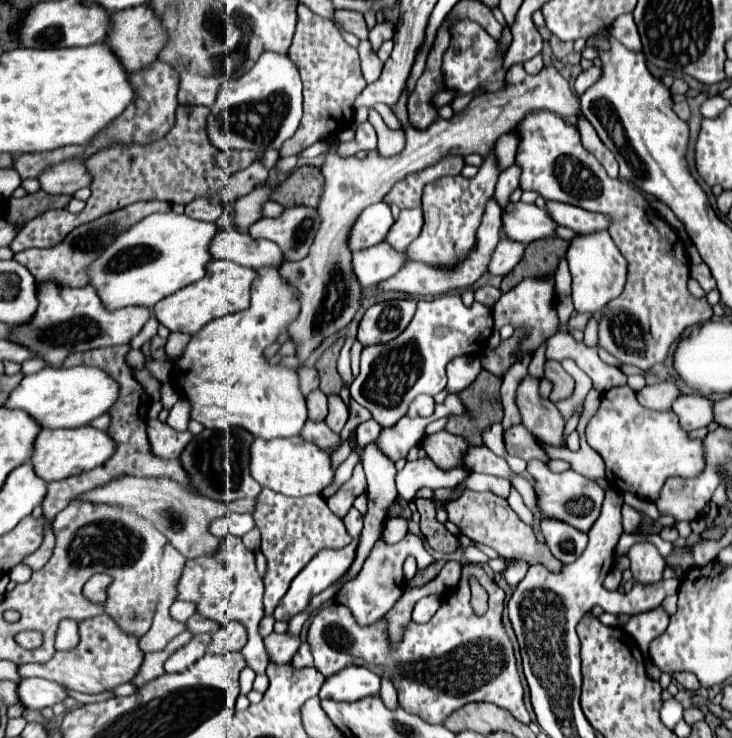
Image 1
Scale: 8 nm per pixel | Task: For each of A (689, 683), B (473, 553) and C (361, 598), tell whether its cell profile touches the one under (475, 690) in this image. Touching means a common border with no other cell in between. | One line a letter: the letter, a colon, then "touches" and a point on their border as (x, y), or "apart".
A: apart
B: touches (475, 563)
C: touches (354, 617)

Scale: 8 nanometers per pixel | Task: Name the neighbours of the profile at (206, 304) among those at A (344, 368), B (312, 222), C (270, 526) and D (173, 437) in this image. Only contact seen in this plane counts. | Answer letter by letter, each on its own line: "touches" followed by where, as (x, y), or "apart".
A: apart
B: apart
C: apart
D: apart

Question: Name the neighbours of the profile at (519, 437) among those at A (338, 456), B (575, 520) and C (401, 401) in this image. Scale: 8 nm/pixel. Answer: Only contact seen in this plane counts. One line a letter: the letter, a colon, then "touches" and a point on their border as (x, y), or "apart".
A: apart
B: touches (538, 460)
C: apart

